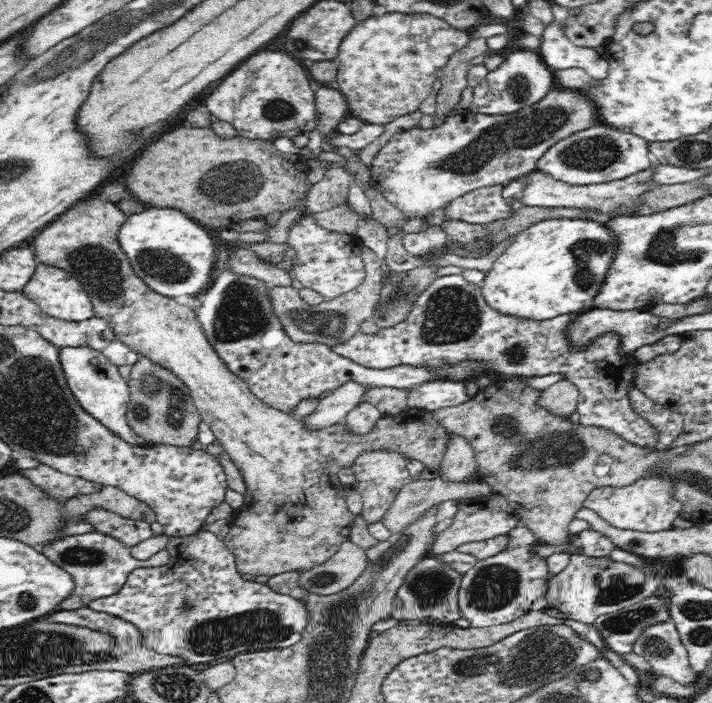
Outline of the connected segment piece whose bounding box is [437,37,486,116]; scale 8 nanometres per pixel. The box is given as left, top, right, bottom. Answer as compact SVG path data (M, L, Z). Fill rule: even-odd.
M484 37L472 38L466 47L457 50L450 60L446 62L446 66L438 77L441 80L441 88L437 94L438 96L438 112L442 112L442 116L448 110L454 110L462 90L468 86L468 70L471 67L469 61L478 57L486 49L486 42Z

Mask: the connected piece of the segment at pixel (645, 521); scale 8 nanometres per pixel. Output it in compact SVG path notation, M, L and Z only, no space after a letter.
M666 475L640 477L623 487L603 486L592 490L584 499L583 507L593 510L602 520L622 530L654 533L672 528L672 522L680 515L682 503L672 497L674 481Z

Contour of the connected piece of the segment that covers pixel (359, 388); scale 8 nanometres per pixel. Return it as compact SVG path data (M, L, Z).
M344 382L340 388L336 388L329 396L322 398L318 408L308 416L298 418L307 426L308 430L320 430L343 422L345 416L358 404L362 403L362 396L368 392L370 386L357 382Z

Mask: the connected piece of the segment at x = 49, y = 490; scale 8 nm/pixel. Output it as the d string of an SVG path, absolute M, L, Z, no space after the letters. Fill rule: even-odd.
M42 463L36 468L20 470L20 474L30 479L32 483L36 483L36 486L40 486L48 497L56 497L64 501L79 494L99 491L103 487L100 483L64 474Z

